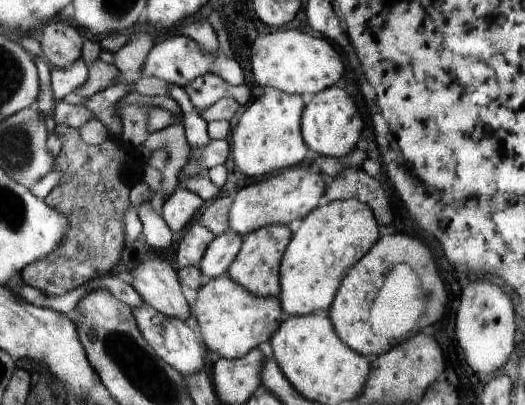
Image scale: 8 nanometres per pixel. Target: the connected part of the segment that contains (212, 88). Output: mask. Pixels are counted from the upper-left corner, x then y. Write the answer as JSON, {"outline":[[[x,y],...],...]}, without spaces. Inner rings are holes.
{"outline":[[[213,73],[199,75],[187,86],[184,86],[183,90],[188,94],[191,104],[199,112],[204,111],[222,97],[231,97],[241,106],[247,104],[250,98],[249,88],[244,82],[232,85]]]}

